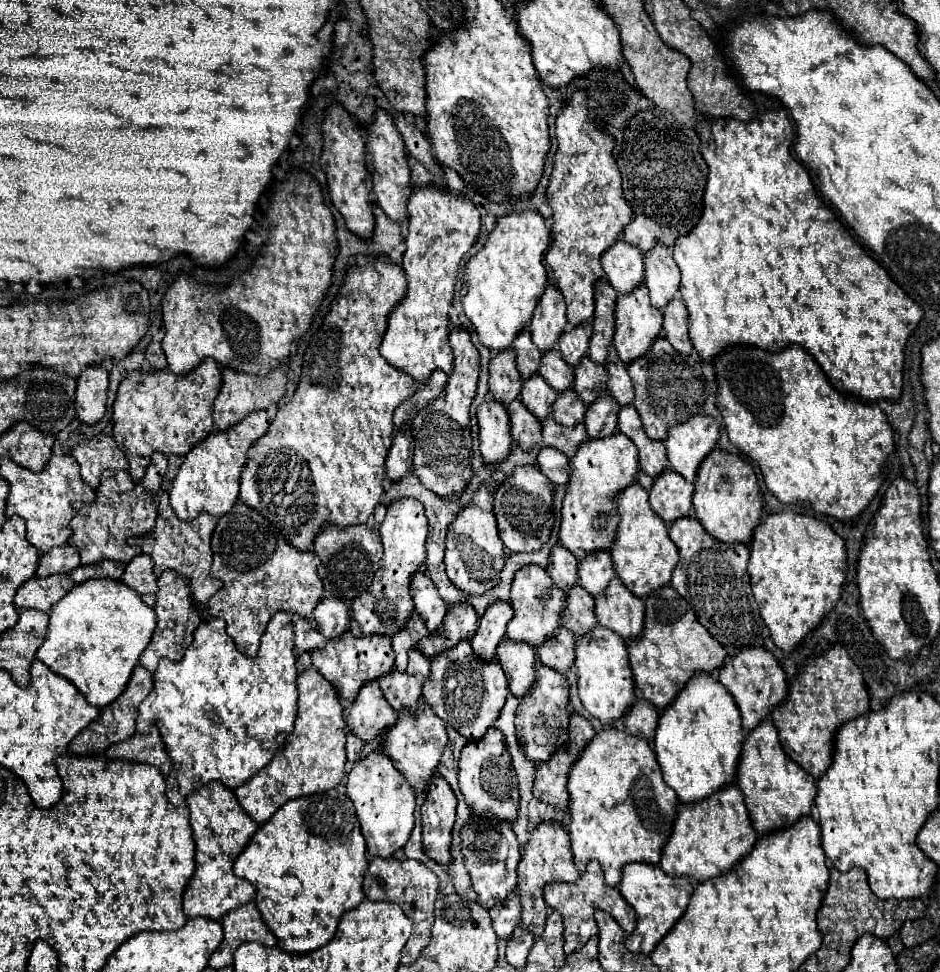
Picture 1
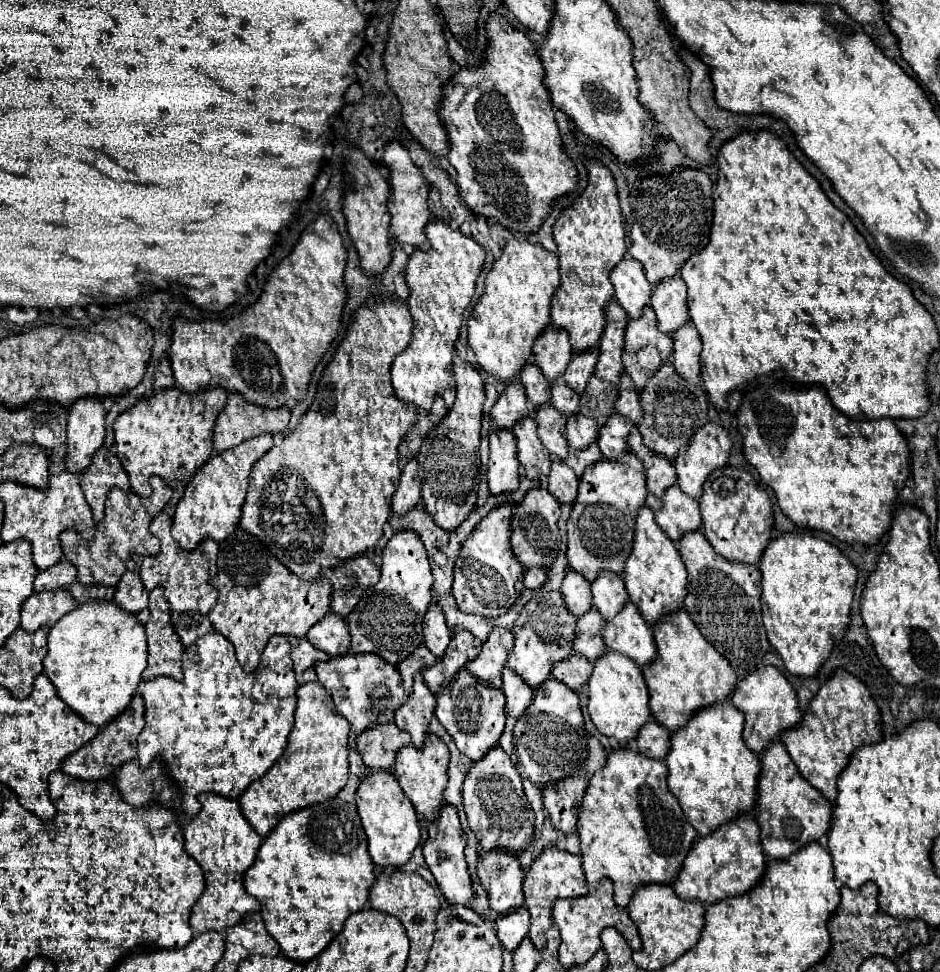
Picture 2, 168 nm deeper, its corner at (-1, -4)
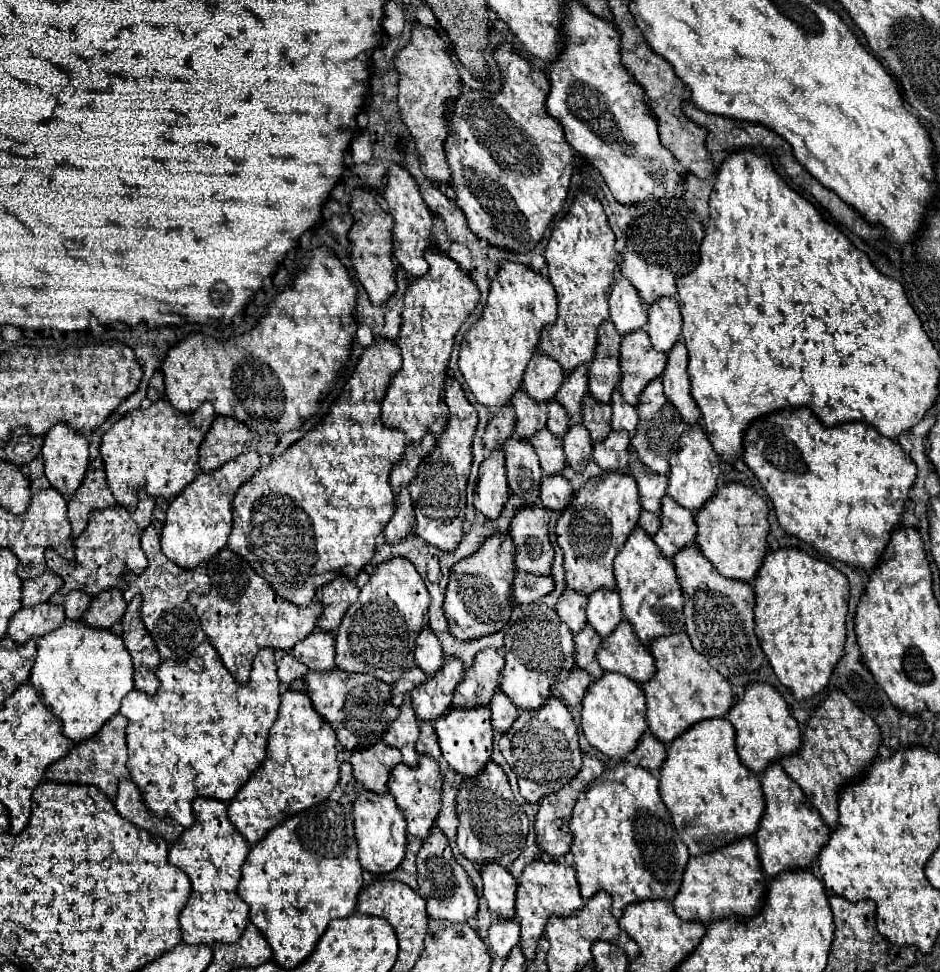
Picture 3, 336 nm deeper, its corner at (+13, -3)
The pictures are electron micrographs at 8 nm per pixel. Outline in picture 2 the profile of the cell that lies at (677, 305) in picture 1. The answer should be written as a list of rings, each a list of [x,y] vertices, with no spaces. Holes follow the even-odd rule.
[[[691,322],[687,326],[683,326],[683,330],[679,330],[679,334],[675,334],[673,342],[675,342],[673,366],[675,366],[677,374],[693,384],[699,384],[699,380],[701,380],[699,378],[699,374],[701,374],[701,362],[699,362],[701,338],[699,338],[695,326]]]

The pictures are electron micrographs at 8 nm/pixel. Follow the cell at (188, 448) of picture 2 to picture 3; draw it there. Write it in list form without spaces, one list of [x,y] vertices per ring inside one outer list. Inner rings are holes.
[[[167,399],[151,403],[147,409],[135,409],[125,413],[111,429],[101,437],[101,457],[109,489],[117,503],[127,509],[137,507],[137,491],[143,487],[151,497],[173,499],[181,493],[199,471],[199,445],[215,419],[215,409],[205,403],[193,413],[181,413],[173,409]]]

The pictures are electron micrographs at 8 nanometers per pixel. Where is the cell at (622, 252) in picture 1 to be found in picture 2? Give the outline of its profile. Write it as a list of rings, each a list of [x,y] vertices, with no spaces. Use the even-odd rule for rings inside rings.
[[[625,258],[611,272],[611,282],[615,284],[615,298],[627,312],[627,316],[639,318],[653,292],[653,286],[647,282],[639,262],[635,262],[633,258]]]

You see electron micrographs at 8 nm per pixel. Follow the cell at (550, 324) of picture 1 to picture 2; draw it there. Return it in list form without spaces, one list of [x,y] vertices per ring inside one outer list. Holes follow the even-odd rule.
[[[549,326],[541,336],[539,342],[535,342],[535,354],[533,362],[539,366],[545,378],[551,382],[561,378],[571,362],[573,348],[569,344],[565,330],[555,330],[555,326]]]

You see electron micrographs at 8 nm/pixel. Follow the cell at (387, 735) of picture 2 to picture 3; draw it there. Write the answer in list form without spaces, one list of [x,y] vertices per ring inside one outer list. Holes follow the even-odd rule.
[[[377,741],[377,745],[369,745],[369,749],[357,749],[357,753],[351,753],[353,777],[361,781],[365,789],[385,793],[389,773],[399,761],[401,753],[397,753],[397,749],[385,745],[385,741]]]

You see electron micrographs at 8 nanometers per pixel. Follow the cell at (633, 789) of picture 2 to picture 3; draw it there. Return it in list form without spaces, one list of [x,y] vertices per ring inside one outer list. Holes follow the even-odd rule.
[[[629,761],[617,763],[607,779],[603,779],[601,775],[597,781],[593,781],[593,785],[583,791],[581,799],[577,799],[569,829],[573,835],[571,853],[575,857],[575,871],[581,895],[583,899],[589,899],[599,889],[607,891],[613,899],[613,917],[619,919],[623,915],[623,907],[629,903],[643,899],[673,899],[679,891],[689,851],[675,831],[671,815],[659,797],[659,779],[651,771]]]

